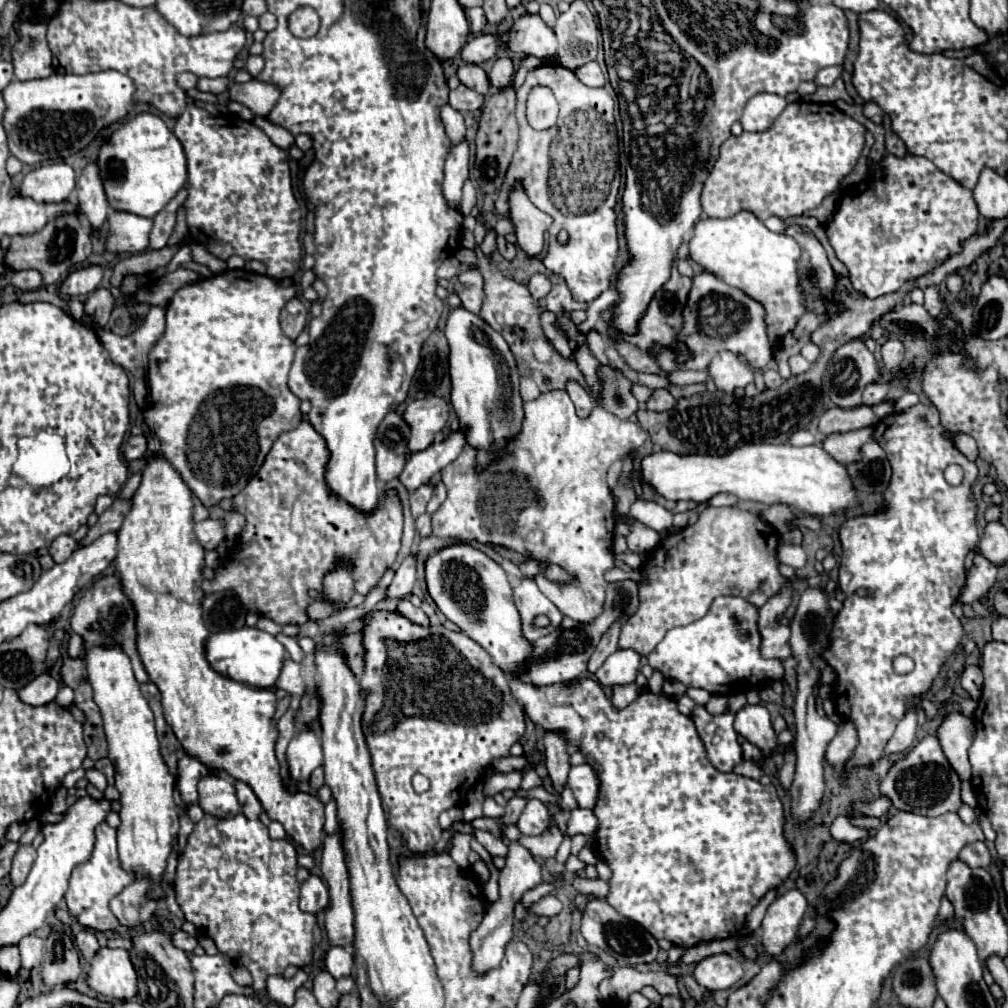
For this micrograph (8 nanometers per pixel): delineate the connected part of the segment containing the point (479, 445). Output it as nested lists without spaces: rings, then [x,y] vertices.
[[[463,306],[451,310],[445,326],[451,364],[451,406],[465,432],[467,444],[477,450],[475,470],[485,472],[493,462],[505,458],[507,446],[521,434],[523,400],[519,394],[519,374],[515,358],[499,332]]]

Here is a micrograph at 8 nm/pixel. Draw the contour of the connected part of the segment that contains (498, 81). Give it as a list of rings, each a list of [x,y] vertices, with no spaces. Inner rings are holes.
[[[499,58],[499,60],[495,60],[493,70],[491,70],[491,74],[489,74],[491,86],[497,88],[497,90],[505,88],[507,84],[511,84],[513,74],[515,74],[515,68],[513,68],[513,62],[511,62],[509,58]]]

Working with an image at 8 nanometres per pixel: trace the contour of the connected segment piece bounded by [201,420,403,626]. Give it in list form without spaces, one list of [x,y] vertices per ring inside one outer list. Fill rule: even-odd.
[[[303,420],[295,430],[279,436],[271,452],[267,454],[263,468],[255,474],[255,480],[251,480],[251,484],[247,484],[247,488],[243,488],[243,492],[233,498],[235,510],[247,518],[247,524],[241,532],[237,552],[233,552],[231,558],[223,562],[223,566],[215,572],[213,580],[203,580],[201,588],[205,594],[221,592],[225,590],[225,586],[231,586],[231,590],[241,598],[247,610],[253,610],[259,616],[267,616],[277,624],[285,626],[307,622],[305,608],[313,602],[309,598],[309,590],[317,590],[321,594],[323,576],[331,568],[335,568],[335,562],[339,558],[347,560],[353,566],[355,592],[367,594],[379,582],[385,570],[395,562],[395,556],[401,548],[403,512],[399,498],[395,492],[389,492],[389,496],[371,516],[363,516],[361,512],[355,512],[355,508],[339,502],[327,492],[323,476],[325,464],[327,446],[309,422]]]

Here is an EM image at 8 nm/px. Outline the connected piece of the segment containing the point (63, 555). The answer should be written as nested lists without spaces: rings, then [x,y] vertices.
[[[63,534],[63,536],[57,536],[57,538],[53,540],[53,544],[51,544],[51,548],[49,548],[49,554],[53,556],[55,562],[63,562],[63,560],[67,560],[67,558],[75,552],[75,548],[77,548],[75,538]]]

